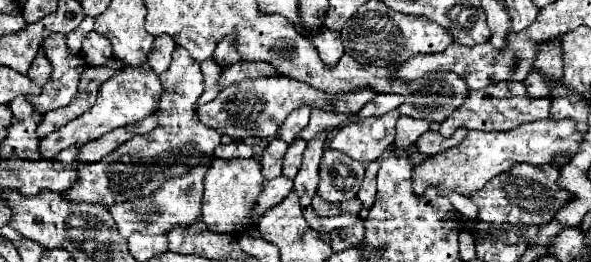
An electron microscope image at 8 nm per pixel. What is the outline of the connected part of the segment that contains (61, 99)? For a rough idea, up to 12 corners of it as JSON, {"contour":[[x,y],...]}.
{"contour":[[63,33],[41,49],[53,67],[39,95],[25,99],[39,113],[79,97],[87,61],[67,47]]}

